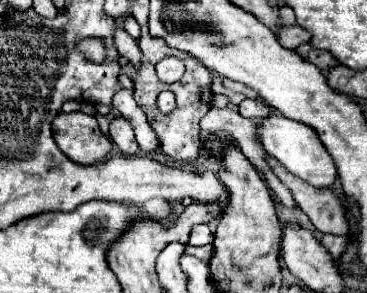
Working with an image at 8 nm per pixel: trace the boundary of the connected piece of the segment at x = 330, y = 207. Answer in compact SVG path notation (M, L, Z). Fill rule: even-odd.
M267 158L275 176L293 192L297 206L309 216L313 226L323 234L349 234L349 224L345 220L345 208L341 208L341 198L333 190L313 188L305 180L293 176L279 160Z

